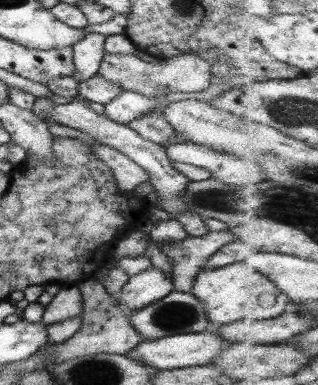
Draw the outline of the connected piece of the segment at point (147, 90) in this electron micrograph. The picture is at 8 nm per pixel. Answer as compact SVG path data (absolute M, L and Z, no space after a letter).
M105 53L97 69L99 75L119 85L121 90L133 90L147 98L161 98L163 90L169 92L201 92L209 86L213 68L207 61L195 54L179 54L175 58L161 60L155 64L145 62L135 54Z

